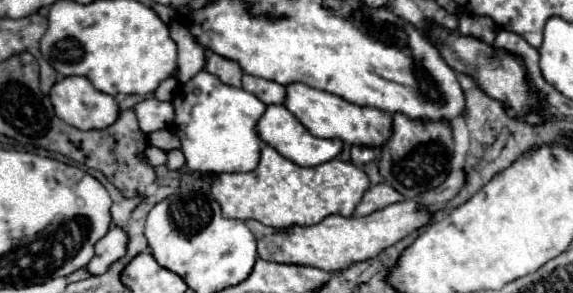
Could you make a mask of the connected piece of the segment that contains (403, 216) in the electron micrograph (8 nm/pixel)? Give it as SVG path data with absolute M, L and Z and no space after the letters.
M413 201L393 203L385 209L379 209L367 217L341 217L329 215L317 225L301 227L293 225L287 229L275 229L261 225L259 221L247 221L247 227L257 239L257 253L265 261L275 263L303 263L309 267L319 267L325 271L339 271L357 261L367 261L379 251L395 245L399 239L407 237L421 225L429 221L427 211L415 211Z

